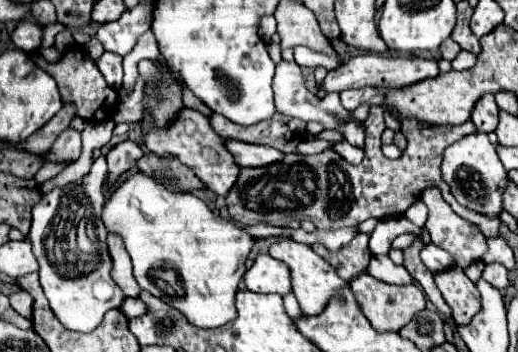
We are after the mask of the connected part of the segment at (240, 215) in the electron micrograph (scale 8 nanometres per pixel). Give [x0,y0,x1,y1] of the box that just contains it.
[227,105,501,237]

